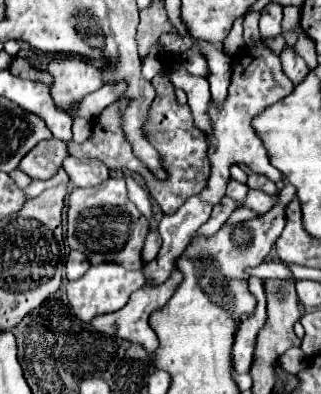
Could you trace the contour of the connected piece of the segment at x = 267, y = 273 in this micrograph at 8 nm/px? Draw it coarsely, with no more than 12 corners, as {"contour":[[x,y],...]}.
{"contour":[[266,260],[246,274],[258,278],[292,278],[280,260]]}

